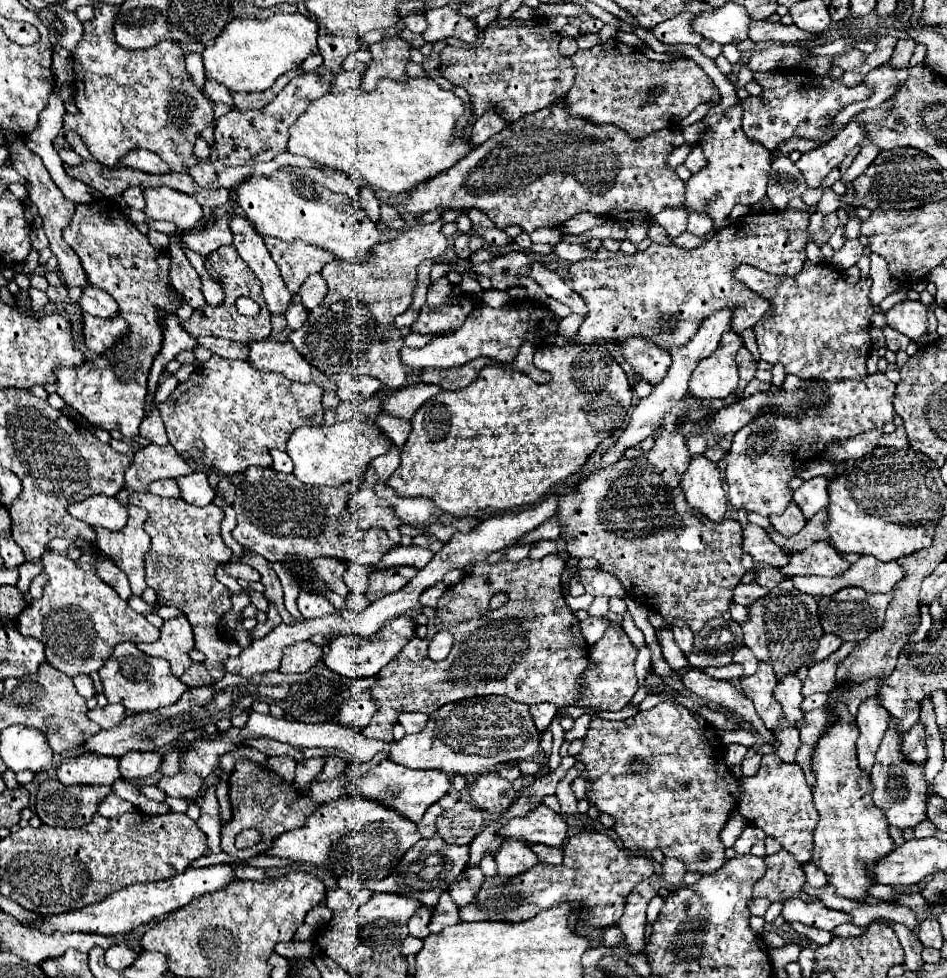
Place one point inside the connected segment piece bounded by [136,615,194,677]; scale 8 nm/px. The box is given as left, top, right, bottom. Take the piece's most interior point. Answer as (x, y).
(176, 639)

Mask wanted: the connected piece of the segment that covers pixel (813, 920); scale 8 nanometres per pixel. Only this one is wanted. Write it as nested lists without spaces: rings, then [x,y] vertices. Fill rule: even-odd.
[[[802,899],[782,901],[782,917],[786,923],[798,921],[798,923],[814,925],[814,927],[826,929],[826,931],[832,931],[836,925],[850,921],[850,915],[836,911],[836,909],[828,909],[822,901],[806,903]]]

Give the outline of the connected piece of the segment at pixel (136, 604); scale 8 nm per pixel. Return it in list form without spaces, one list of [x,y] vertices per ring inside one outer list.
[[[132,597],[130,601],[128,601],[128,605],[134,609],[134,611],[138,611],[138,613],[142,613],[142,615],[148,615],[148,613],[154,613],[156,609],[158,609],[158,603],[154,603],[154,605],[150,605],[150,603],[146,603],[142,597]]]

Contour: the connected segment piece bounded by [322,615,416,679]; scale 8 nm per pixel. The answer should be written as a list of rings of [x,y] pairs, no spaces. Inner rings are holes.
[[[398,617],[394,621],[390,621],[390,627],[384,627],[374,639],[354,639],[354,635],[346,635],[346,637],[334,637],[328,641],[328,653],[324,651],[322,661],[326,663],[328,669],[346,675],[346,677],[374,677],[378,675],[378,671],[388,665],[392,659],[398,657],[398,653],[404,649],[404,645],[412,639],[414,635],[414,619],[412,617]]]

